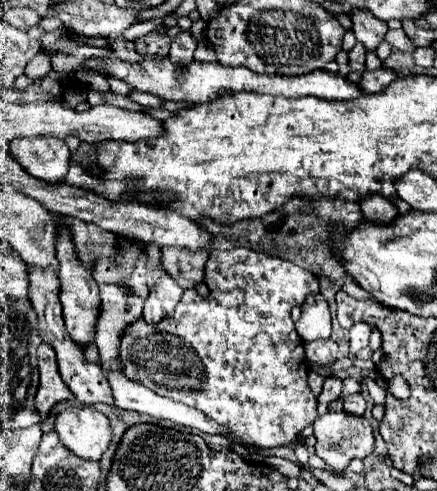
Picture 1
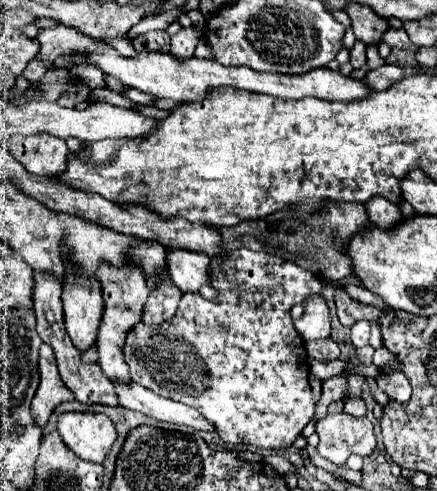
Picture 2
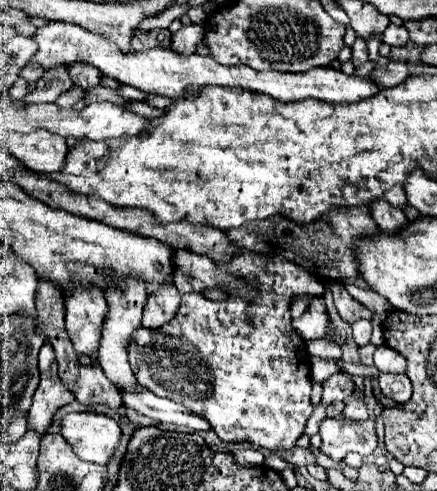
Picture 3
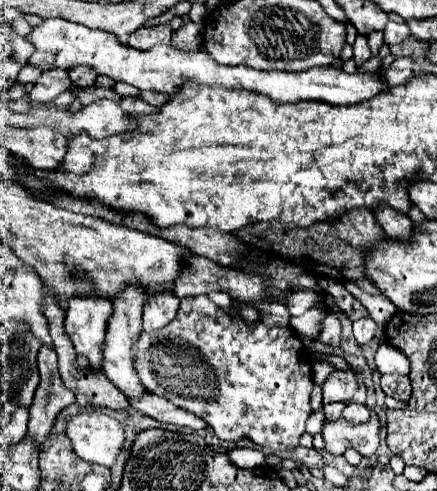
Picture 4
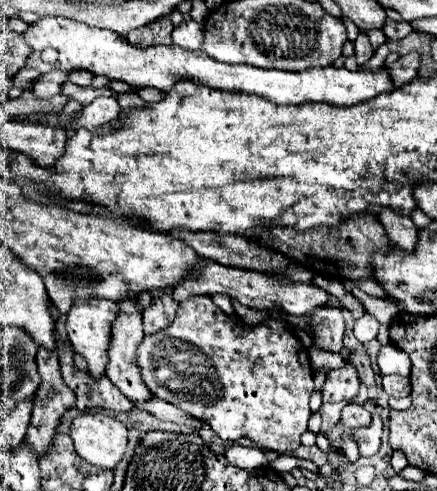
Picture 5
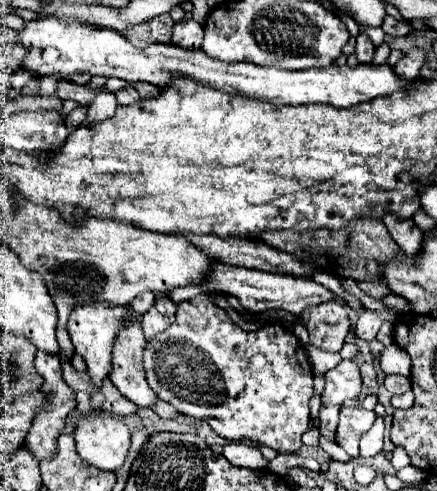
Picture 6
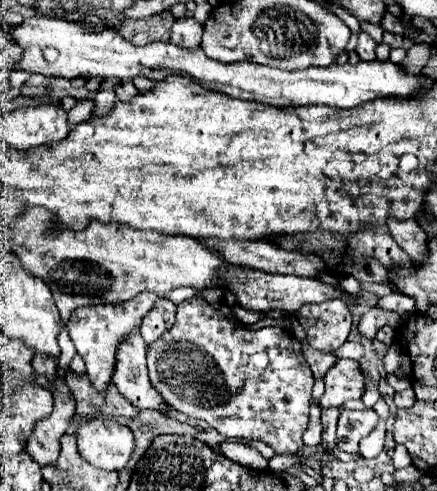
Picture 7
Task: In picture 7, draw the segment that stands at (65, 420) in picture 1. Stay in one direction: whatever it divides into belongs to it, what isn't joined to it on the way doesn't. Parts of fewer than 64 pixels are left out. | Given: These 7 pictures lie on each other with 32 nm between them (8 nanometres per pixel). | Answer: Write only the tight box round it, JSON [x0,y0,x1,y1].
[76,418,134,470]

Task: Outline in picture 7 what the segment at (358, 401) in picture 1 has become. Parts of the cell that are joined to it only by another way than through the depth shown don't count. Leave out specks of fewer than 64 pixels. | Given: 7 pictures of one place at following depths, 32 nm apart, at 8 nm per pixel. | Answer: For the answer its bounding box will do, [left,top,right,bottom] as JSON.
[336,410,378,452]

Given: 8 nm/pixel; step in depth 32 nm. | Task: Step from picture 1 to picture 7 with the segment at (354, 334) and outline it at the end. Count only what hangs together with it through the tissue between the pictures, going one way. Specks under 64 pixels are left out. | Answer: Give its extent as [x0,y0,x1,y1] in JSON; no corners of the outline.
[358,308,400,338]

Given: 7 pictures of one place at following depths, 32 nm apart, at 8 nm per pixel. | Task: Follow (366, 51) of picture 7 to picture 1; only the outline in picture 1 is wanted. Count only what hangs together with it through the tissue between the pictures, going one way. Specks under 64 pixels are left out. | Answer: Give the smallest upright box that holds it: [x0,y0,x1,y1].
[348,42,366,70]

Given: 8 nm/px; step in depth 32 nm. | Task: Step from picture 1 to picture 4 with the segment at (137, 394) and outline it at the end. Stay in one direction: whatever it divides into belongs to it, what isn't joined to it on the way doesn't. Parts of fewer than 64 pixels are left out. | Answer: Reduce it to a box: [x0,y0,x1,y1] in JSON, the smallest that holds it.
[128,394,206,430]

